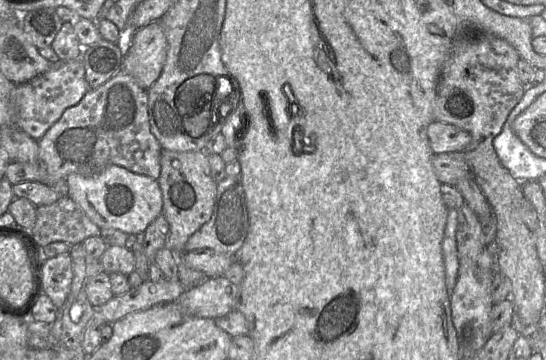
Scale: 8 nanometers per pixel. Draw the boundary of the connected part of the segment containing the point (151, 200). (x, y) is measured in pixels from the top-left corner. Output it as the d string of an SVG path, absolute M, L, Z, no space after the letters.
M109 165L96 175L71 173L67 177L68 196L101 229L113 228L129 234L143 235L148 225L163 211L163 196L158 180Z

